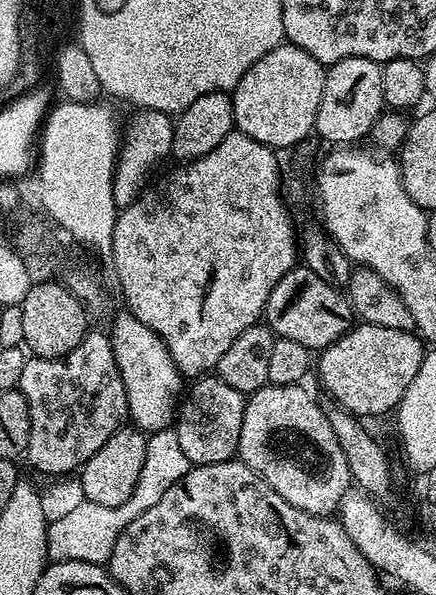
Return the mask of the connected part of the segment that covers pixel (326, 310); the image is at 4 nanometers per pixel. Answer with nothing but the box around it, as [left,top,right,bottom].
[264,267,356,351]

